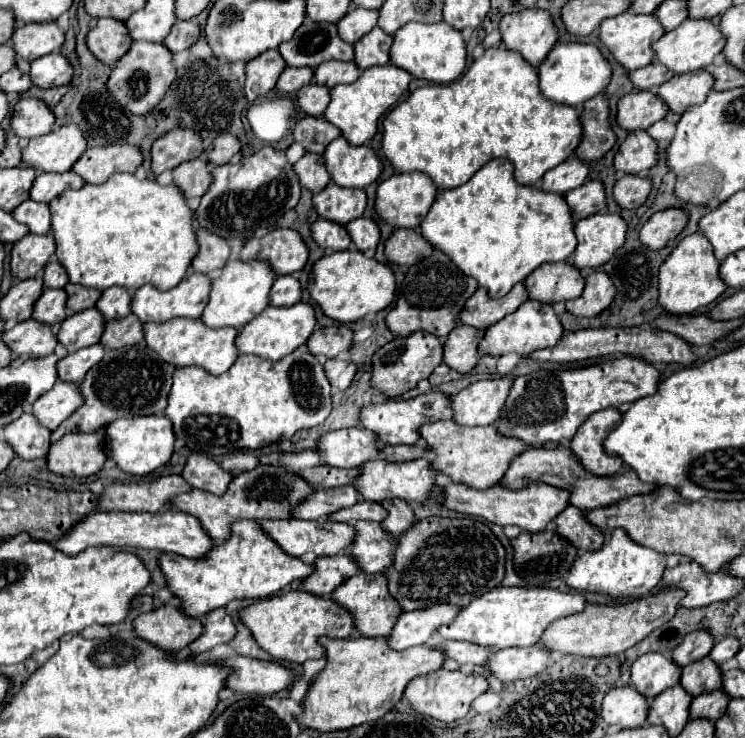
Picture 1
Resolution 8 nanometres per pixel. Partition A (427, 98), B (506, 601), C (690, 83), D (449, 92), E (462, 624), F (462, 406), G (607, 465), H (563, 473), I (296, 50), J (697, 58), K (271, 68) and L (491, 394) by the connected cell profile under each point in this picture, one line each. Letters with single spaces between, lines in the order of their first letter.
A D
B E
C
F L
G
H
I
J
K

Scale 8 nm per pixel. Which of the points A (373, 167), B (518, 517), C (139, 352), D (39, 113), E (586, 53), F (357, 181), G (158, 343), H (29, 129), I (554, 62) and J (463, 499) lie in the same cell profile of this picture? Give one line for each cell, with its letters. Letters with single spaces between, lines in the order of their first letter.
A F
B J
C
D H
E I
G

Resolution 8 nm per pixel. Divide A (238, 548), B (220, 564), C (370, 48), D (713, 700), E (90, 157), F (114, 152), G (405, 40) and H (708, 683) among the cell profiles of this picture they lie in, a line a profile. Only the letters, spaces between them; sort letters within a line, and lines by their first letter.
A B
C
D
E F
G
H

